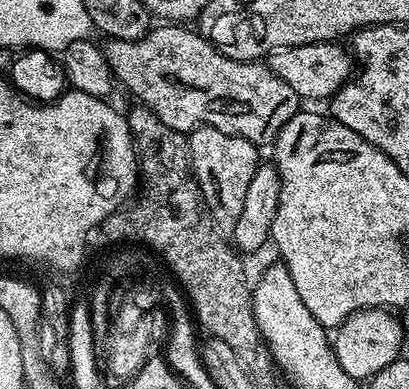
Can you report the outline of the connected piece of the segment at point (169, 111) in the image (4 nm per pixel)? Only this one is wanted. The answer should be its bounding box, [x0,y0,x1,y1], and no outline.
[103,25,302,145]

